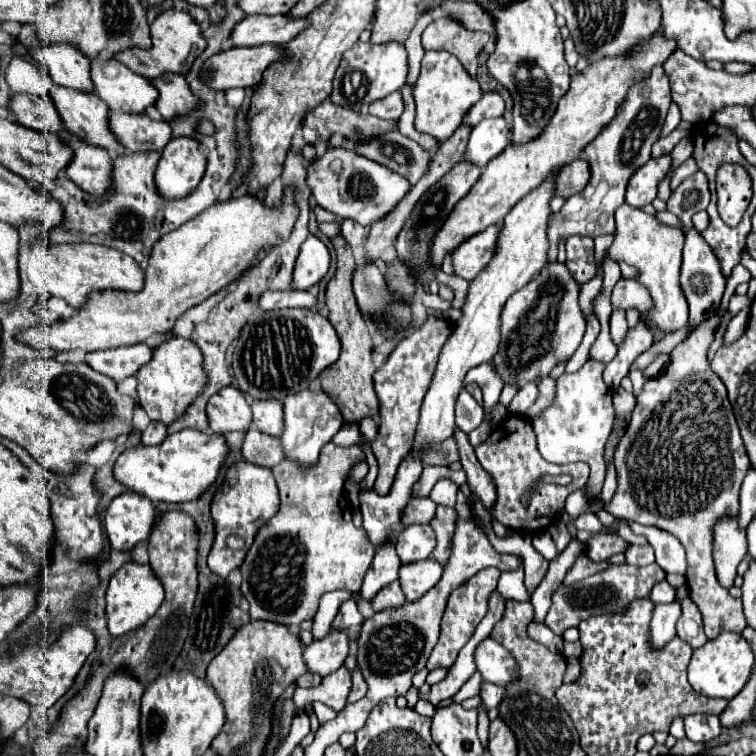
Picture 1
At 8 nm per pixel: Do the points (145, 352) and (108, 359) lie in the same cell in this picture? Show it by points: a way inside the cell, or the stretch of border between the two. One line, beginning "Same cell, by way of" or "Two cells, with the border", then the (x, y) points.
Same cell, by way of (125, 354)

